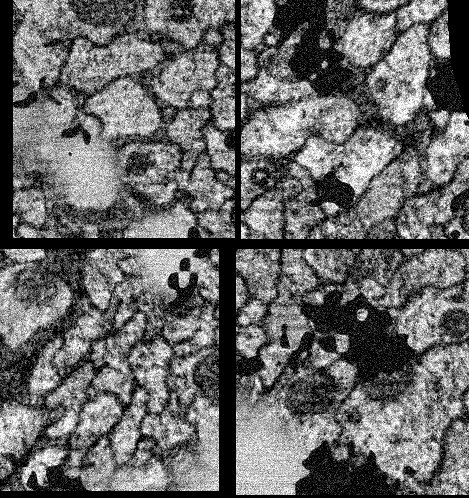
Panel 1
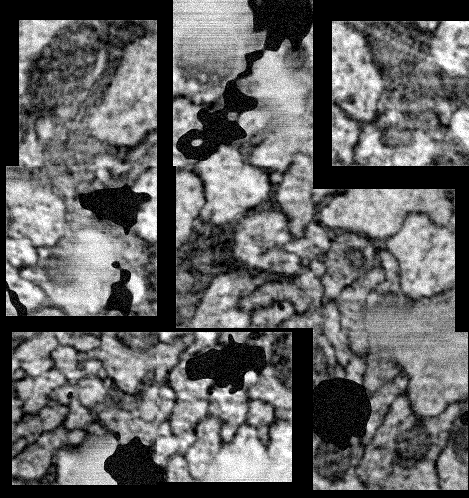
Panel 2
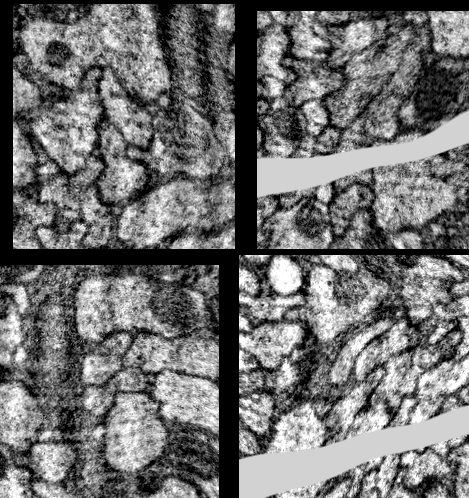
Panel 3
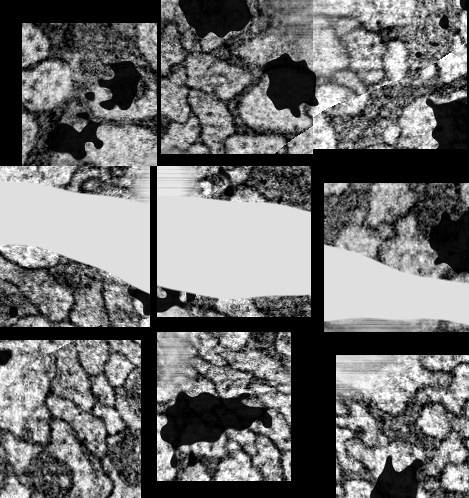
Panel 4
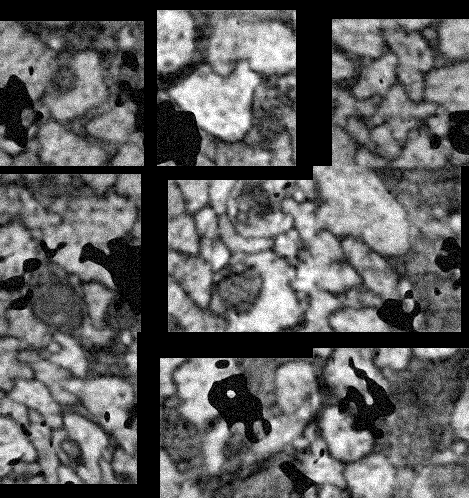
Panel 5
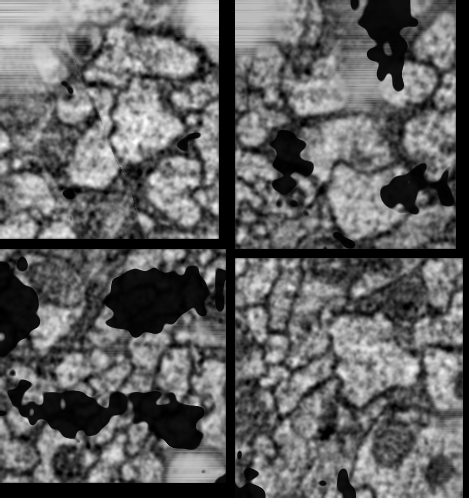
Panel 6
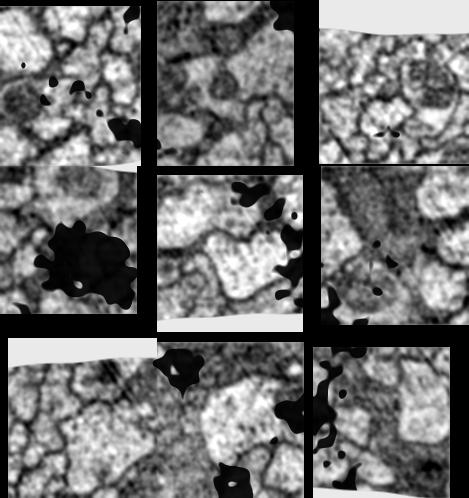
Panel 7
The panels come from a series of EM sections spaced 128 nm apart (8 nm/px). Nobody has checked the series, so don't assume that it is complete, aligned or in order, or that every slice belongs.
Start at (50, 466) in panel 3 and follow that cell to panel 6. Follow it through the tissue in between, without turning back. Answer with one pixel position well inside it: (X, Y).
(25, 191)

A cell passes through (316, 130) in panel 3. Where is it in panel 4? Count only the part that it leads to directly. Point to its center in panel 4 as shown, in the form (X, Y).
(119, 364)

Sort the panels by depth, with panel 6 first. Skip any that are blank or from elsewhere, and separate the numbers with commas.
6, 2, 4, 5, 1, 7, 3

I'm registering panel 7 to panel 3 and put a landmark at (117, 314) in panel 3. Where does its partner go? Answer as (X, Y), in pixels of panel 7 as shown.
(247, 433)

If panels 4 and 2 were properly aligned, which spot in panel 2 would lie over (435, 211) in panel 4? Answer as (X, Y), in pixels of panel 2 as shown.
(61, 266)

